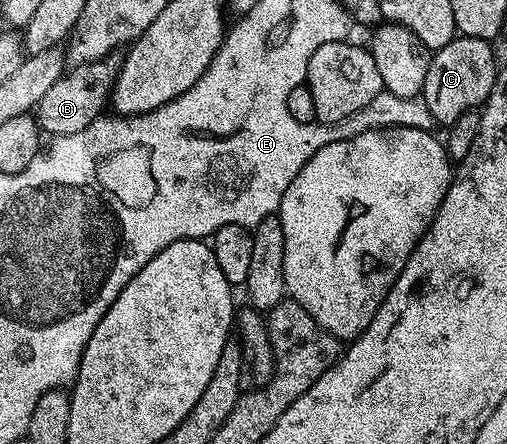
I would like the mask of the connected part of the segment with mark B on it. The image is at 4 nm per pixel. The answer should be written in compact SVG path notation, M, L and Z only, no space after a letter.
M112 54L88 64L74 65L66 71L62 78L53 82L53 86L49 86L45 98L41 98L39 105L33 109L35 121L39 123L40 129L46 135L48 132L48 137L51 138L68 136L78 134L79 131L85 130L85 126L100 119L111 99L111 87L115 85L120 63L120 57Z

